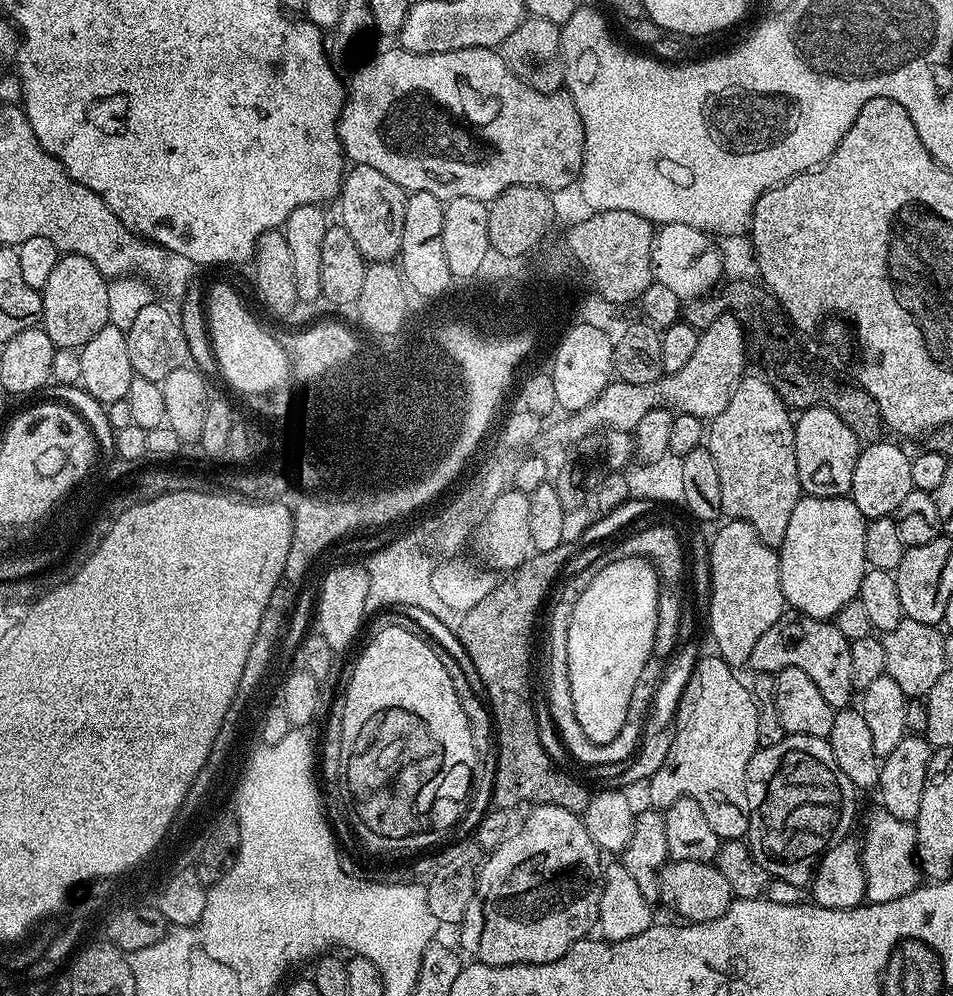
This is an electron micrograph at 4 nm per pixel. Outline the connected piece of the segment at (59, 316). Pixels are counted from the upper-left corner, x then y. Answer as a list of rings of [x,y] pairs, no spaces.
[[[61,255],[42,289],[42,327],[57,348],[79,350],[86,342],[90,342],[90,338],[94,338],[94,334],[98,334],[98,330],[109,324],[108,285],[109,281],[98,270],[98,266],[90,262],[90,258]]]

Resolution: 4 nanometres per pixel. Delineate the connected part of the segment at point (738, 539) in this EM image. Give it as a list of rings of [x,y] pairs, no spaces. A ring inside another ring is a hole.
[[[729,519],[724,523],[719,525],[721,528],[710,540],[708,549],[708,624],[712,627],[715,651],[726,663],[744,666],[758,638],[762,638],[762,634],[766,634],[766,630],[770,630],[770,626],[774,626],[786,611],[780,581],[780,557],[777,549],[766,546],[766,542],[758,538],[758,530],[746,521]]]

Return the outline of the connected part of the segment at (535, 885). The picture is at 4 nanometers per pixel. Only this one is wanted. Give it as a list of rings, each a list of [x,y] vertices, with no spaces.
[[[545,805],[543,811],[534,810],[534,813],[534,816],[524,820],[524,825],[518,830],[518,834],[514,834],[514,838],[502,842],[502,846],[496,848],[493,852],[487,853],[486,859],[480,866],[480,877],[476,880],[476,889],[470,898],[470,906],[466,906],[464,923],[459,925],[460,940],[464,943],[465,948],[463,948],[463,951],[465,953],[468,951],[472,958],[475,958],[481,964],[502,966],[503,964],[545,964],[546,962],[554,962],[558,958],[562,958],[566,954],[566,950],[570,950],[570,946],[574,946],[580,940],[585,939],[591,933],[588,931],[591,928],[593,931],[600,919],[600,903],[602,902],[602,892],[604,890],[602,863],[600,864],[601,853],[598,851],[596,843],[590,838],[583,819],[577,813],[562,810],[558,806]]]

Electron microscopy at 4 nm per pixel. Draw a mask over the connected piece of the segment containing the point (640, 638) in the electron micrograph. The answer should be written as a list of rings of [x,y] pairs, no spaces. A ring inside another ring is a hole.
[[[624,557],[599,571],[576,599],[568,623],[569,681],[572,683],[572,709],[579,724],[579,731],[587,740],[608,744],[618,738],[621,724],[630,719],[630,698],[637,676],[642,674],[645,661],[654,656],[654,621],[658,618],[660,577],[645,557]]]

